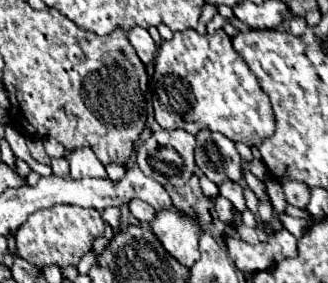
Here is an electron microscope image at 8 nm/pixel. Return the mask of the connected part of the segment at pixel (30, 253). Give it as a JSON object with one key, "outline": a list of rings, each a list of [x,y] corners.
{"outline":[[[52,205],[28,217],[28,221],[22,225],[22,233],[18,233],[16,247],[20,257],[38,267],[78,265],[82,255],[86,255],[92,249],[92,241],[102,233],[104,223],[96,209],[82,209],[78,205]]]}

